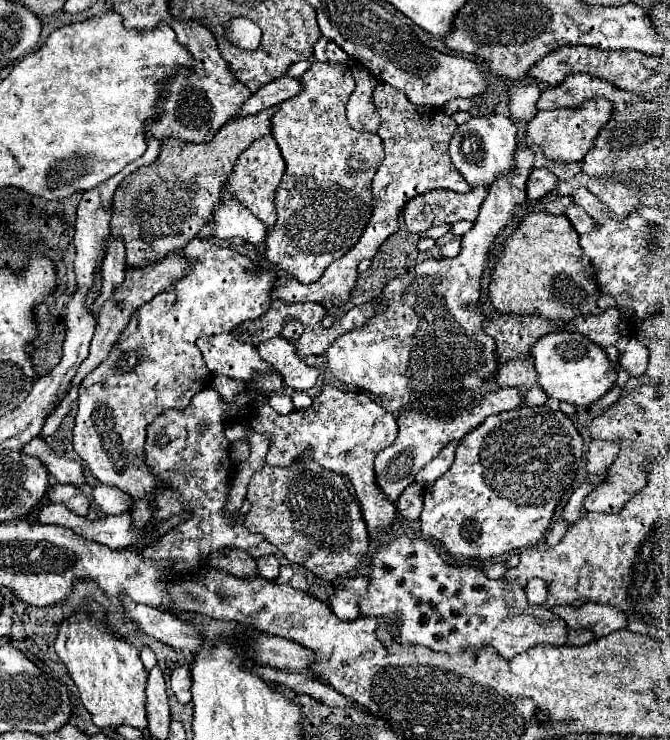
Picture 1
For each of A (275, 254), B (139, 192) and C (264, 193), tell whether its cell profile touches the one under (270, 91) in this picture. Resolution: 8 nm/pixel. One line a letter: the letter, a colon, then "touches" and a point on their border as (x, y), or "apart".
A: touches (292, 95)
B: touches (255, 113)
C: apart

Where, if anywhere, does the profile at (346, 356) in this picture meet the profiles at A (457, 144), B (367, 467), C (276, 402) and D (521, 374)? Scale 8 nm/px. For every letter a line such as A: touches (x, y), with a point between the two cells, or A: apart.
A: touches (512, 173)
B: touches (384, 407)
C: apart
D: touches (497, 370)

